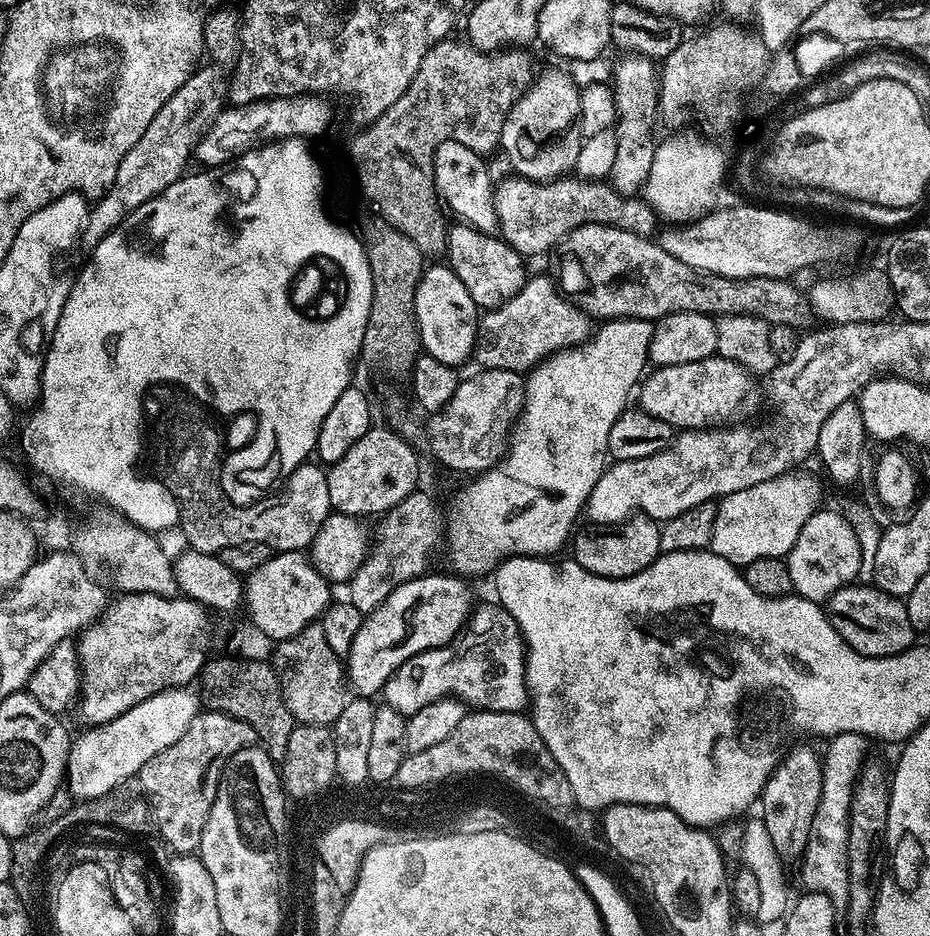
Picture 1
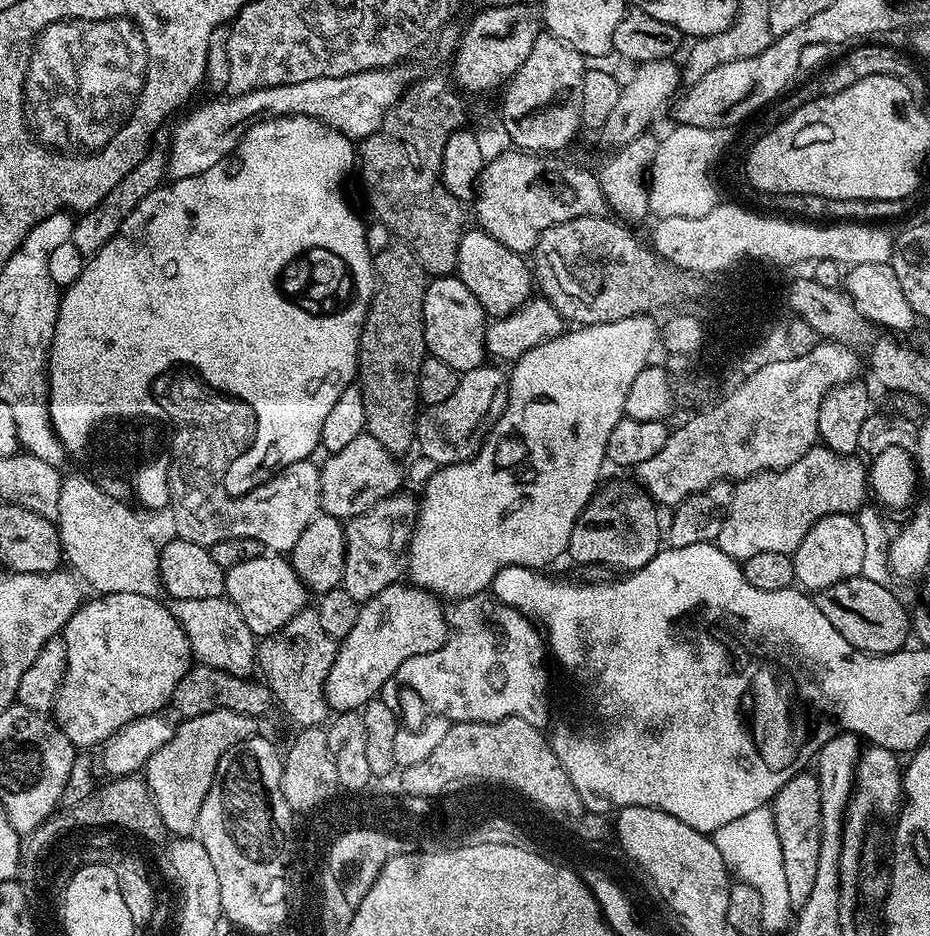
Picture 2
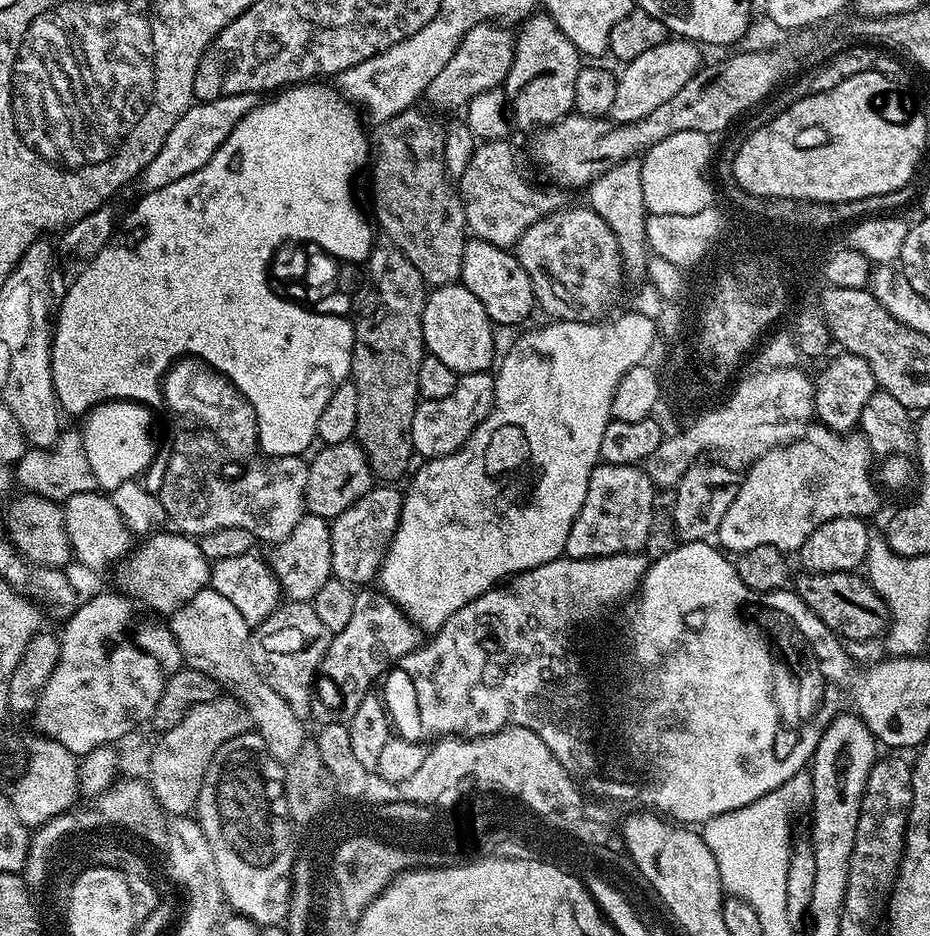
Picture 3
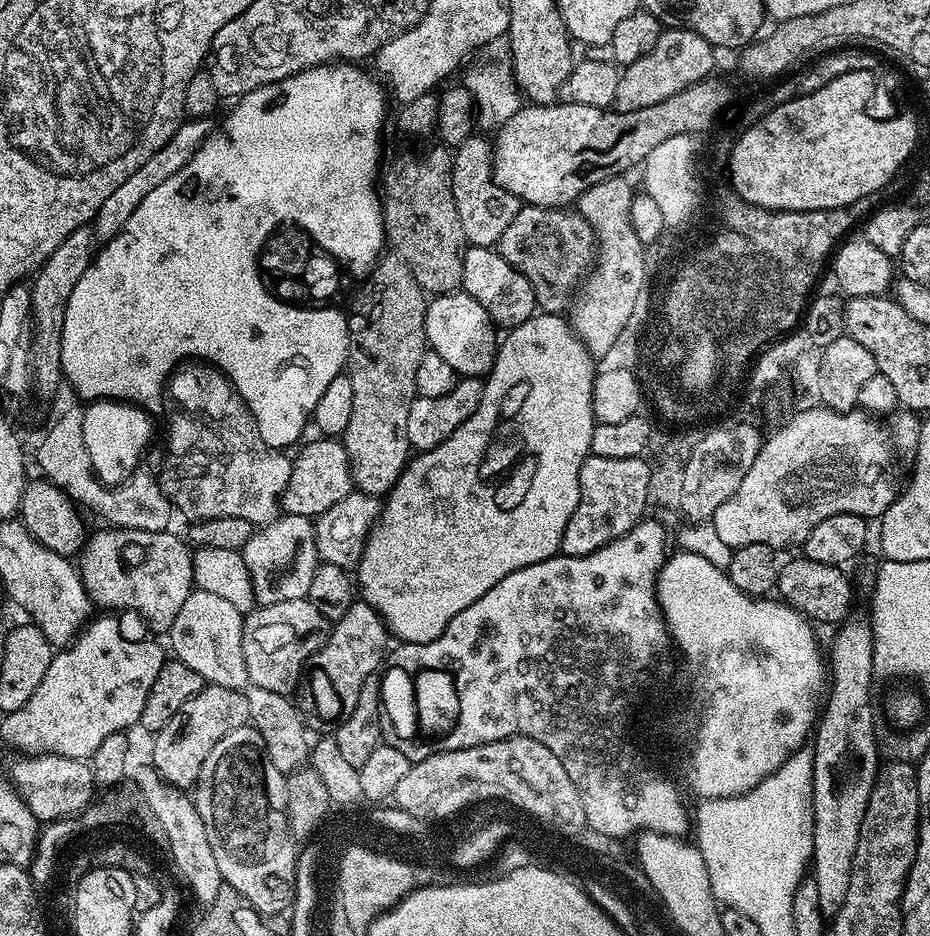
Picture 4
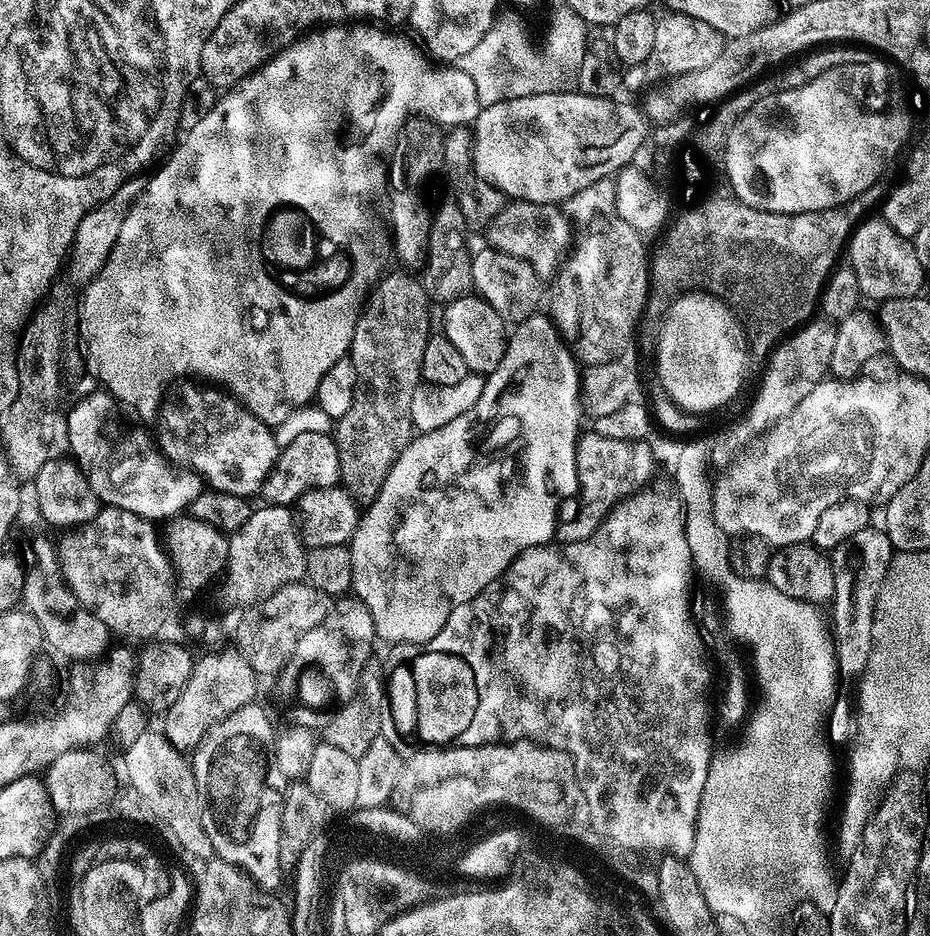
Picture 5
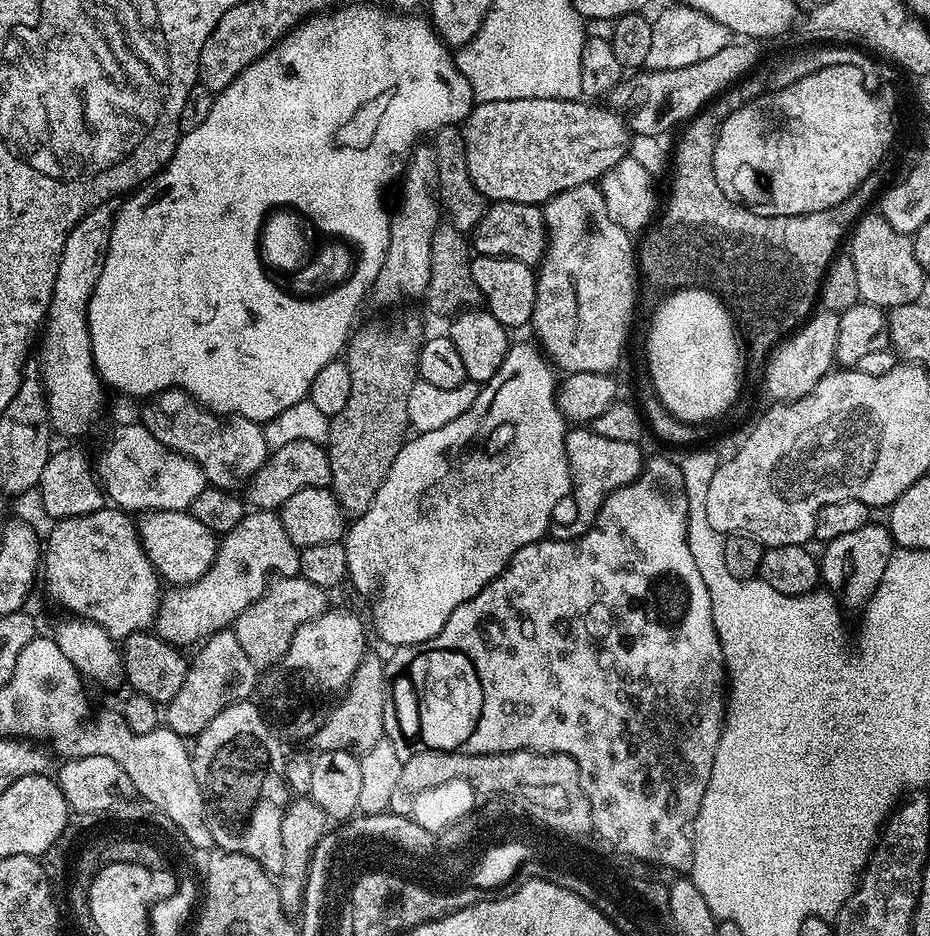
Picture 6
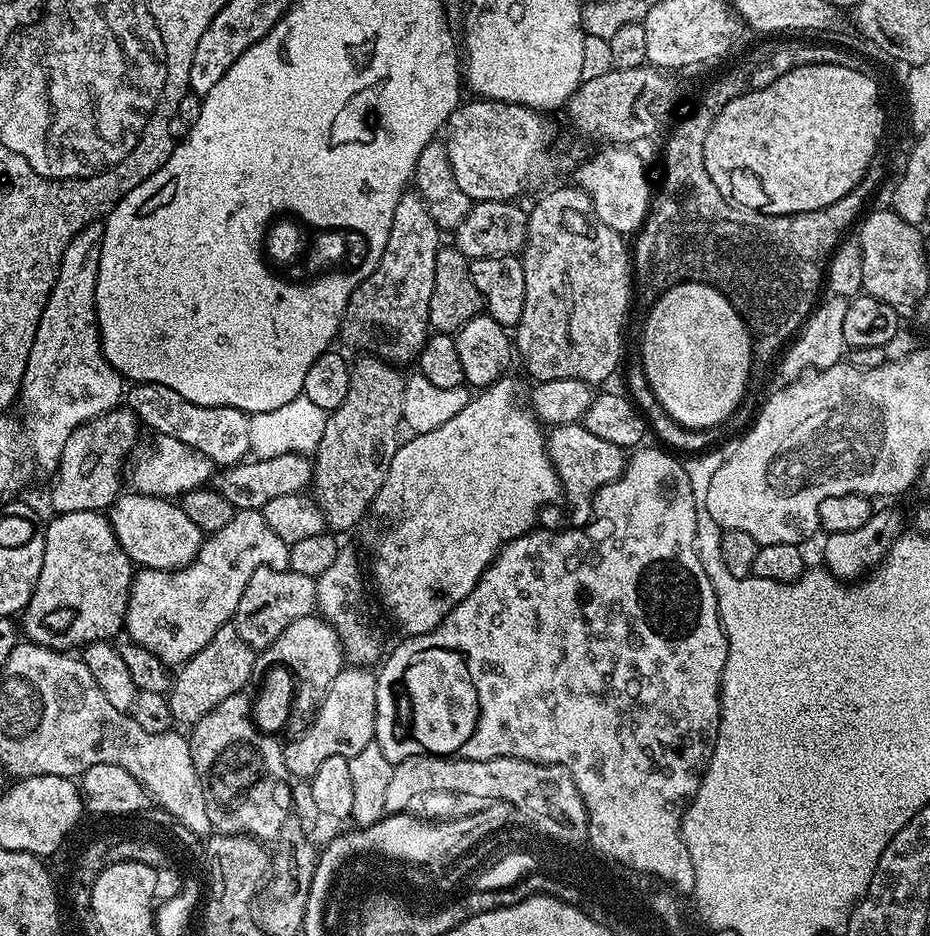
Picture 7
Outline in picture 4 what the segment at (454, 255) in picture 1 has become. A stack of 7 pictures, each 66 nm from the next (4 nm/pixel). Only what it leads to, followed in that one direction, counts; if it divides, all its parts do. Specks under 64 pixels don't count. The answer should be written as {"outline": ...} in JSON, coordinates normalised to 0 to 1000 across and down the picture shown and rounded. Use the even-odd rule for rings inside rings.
{"outline":[[[504,264],[500,271],[497,292],[497,310],[529,341],[529,345],[539,351],[556,350],[561,344],[577,337],[574,306],[556,286],[548,284],[544,276],[533,265]]]}

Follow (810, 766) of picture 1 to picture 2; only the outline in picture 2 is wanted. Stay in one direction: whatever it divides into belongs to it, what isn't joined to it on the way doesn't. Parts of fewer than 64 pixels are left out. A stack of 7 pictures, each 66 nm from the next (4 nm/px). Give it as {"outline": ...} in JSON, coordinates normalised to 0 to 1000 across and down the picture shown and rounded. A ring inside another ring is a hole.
{"outline":[[[859,824],[834,845],[828,862],[832,887],[837,887],[837,904],[841,904],[839,932],[845,934],[845,955],[849,955],[849,968],[853,972],[858,972],[867,964],[867,959],[871,959],[871,951],[875,951],[875,938],[880,938],[880,908],[884,882],[881,832],[872,824]]]}

